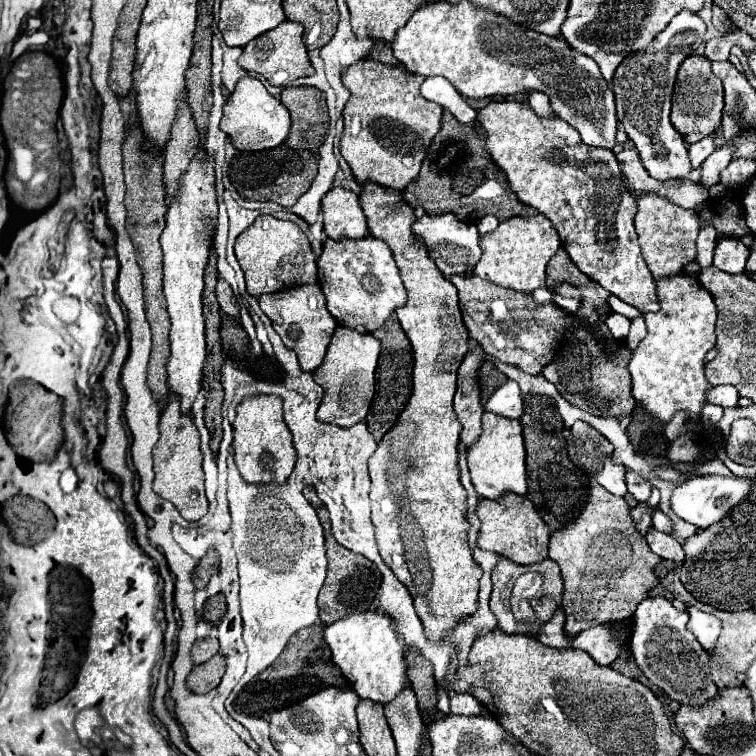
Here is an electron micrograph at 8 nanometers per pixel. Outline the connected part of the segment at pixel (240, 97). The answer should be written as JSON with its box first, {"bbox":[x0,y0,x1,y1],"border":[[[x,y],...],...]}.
{"bbox":[220,76,290,152],"border":[[[244,76],[238,80],[234,92],[230,94],[228,102],[224,104],[224,116],[220,122],[220,130],[230,136],[230,142],[236,150],[242,152],[258,152],[280,146],[290,130],[290,114],[288,110],[276,100],[258,78]]]}

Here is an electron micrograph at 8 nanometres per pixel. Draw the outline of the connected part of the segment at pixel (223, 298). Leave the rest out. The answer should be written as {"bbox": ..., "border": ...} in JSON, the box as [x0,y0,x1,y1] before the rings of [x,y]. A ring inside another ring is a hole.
{"bbox":[216,278,238,318],"border":[[[218,278],[218,284],[216,284],[216,298],[218,298],[220,308],[222,308],[228,316],[238,318],[238,304],[236,304],[236,298],[234,298],[234,294],[232,294],[230,284],[228,284],[224,278]]]}

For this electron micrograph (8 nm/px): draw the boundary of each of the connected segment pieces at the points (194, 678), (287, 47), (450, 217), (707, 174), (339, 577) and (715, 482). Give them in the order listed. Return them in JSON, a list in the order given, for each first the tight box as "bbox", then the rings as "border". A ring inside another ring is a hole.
[{"bbox":[186,654,226,694],"border":[[[220,654],[210,658],[208,664],[194,666],[194,670],[188,674],[188,680],[186,680],[188,690],[198,692],[198,694],[206,694],[208,690],[216,688],[220,684],[220,680],[222,680],[224,666],[226,666],[224,656],[220,656]]]},{"bbox":[238,20,314,86],"border":[[[284,20],[276,28],[260,34],[252,42],[248,42],[248,46],[244,46],[244,52],[238,60],[238,64],[244,70],[250,70],[250,72],[256,72],[256,74],[264,76],[272,86],[288,86],[296,78],[312,76],[314,68],[310,66],[306,46],[302,42],[302,32],[304,32],[304,28],[298,22]]]},{"bbox":[412,214,482,276],"border":[[[424,214],[422,218],[418,218],[414,224],[412,224],[412,232],[416,236],[416,240],[422,240],[430,258],[436,262],[438,270],[444,274],[444,276],[454,276],[454,274],[464,274],[466,268],[472,268],[482,250],[480,250],[480,236],[478,236],[478,230],[474,224],[466,224],[462,220],[458,220],[454,214],[438,214],[438,216],[430,216],[430,214]]]},{"bbox":[698,144,732,188],"border":[[[726,144],[722,146],[720,150],[716,150],[714,154],[710,154],[704,164],[702,164],[702,174],[700,174],[700,180],[698,184],[702,188],[710,188],[714,184],[720,182],[720,172],[728,166],[728,162],[732,160],[732,144]]]},{"bbox":[318,532,382,626],"border":[[[330,532],[324,536],[326,536],[326,554],[328,554],[328,576],[318,594],[318,608],[320,608],[320,620],[326,626],[336,620],[342,620],[344,616],[348,616],[348,612],[370,610],[372,600],[376,598],[376,592],[380,588],[382,576],[370,560],[340,546]]]},{"bbox":[670,476,752,530],"border":[[[692,476],[690,480],[686,480],[674,488],[674,492],[670,496],[670,508],[678,518],[694,524],[698,530],[704,530],[710,524],[714,524],[716,520],[722,520],[736,504],[746,500],[750,496],[750,488],[752,488],[752,476],[748,476],[748,478]]]}]

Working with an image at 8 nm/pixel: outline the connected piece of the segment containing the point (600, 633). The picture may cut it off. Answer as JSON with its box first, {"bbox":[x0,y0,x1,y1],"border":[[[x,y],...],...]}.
{"bbox":[570,622,622,666],"border":[[[616,622],[616,624],[598,624],[590,630],[584,630],[580,632],[570,644],[572,648],[578,648],[578,650],[584,650],[586,654],[590,654],[594,658],[596,664],[600,666],[608,666],[616,660],[618,652],[620,652],[620,644],[616,644],[610,636],[610,630],[618,626],[622,628],[622,622]]]}

